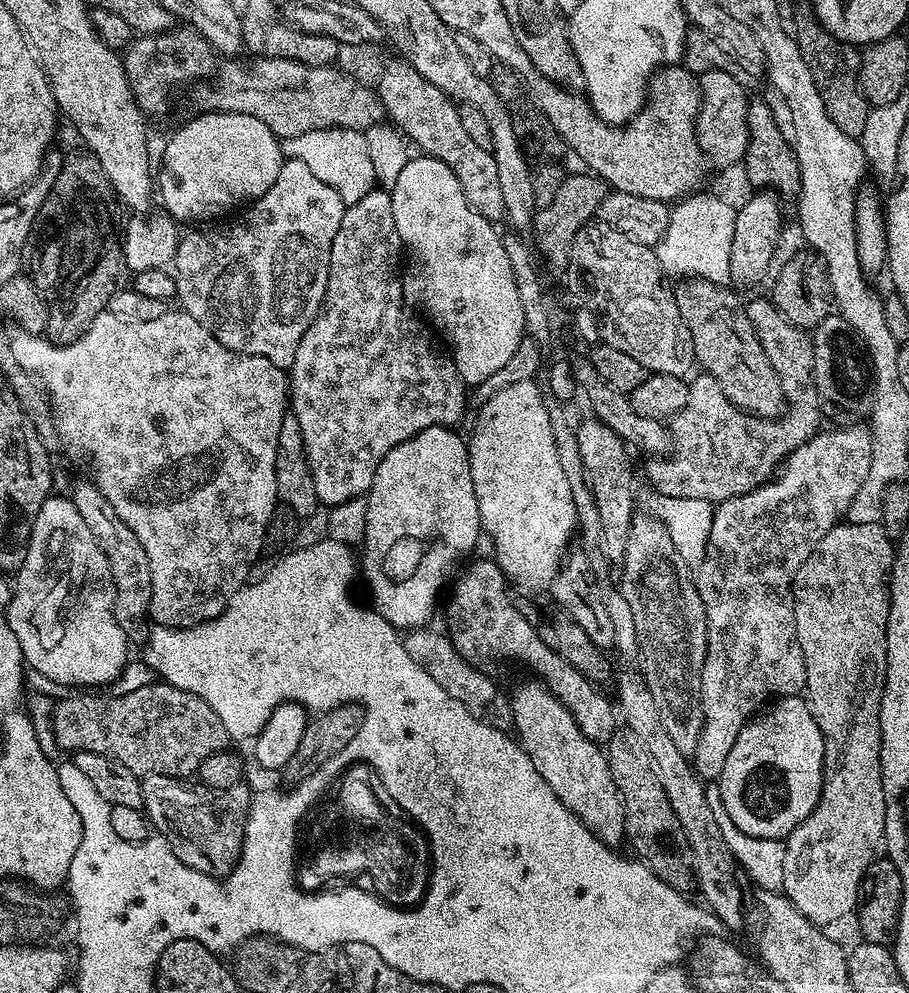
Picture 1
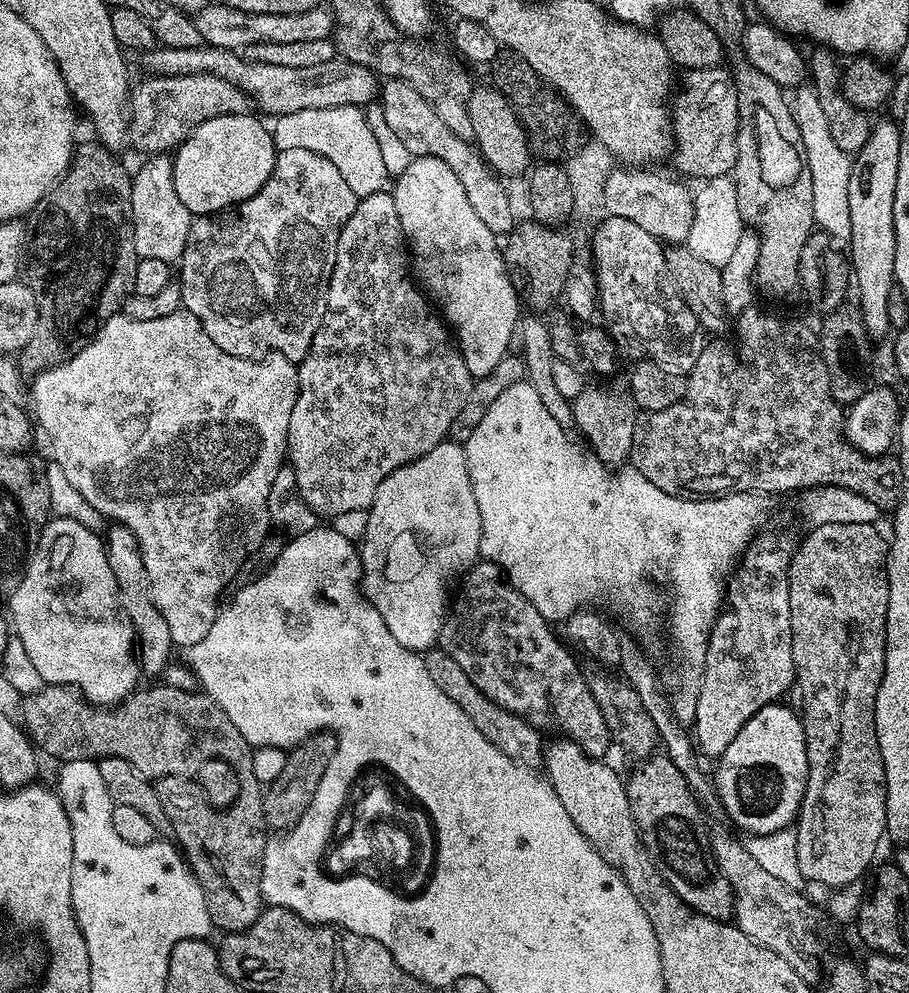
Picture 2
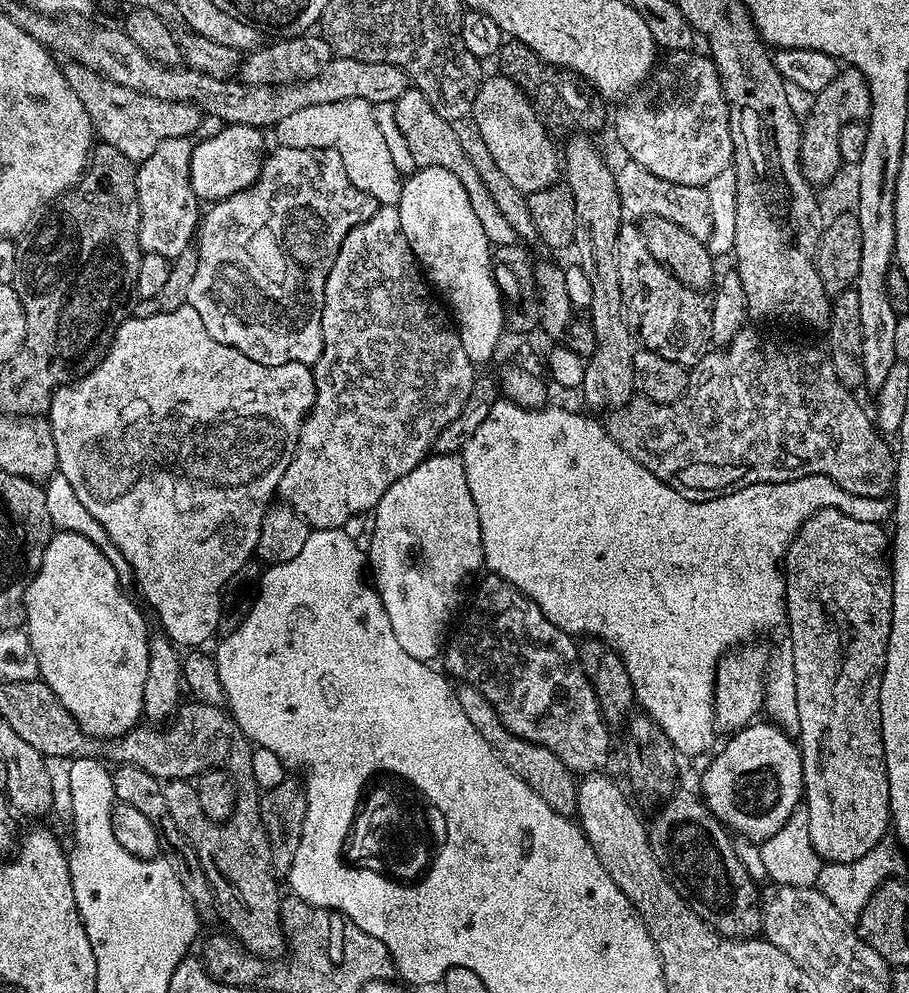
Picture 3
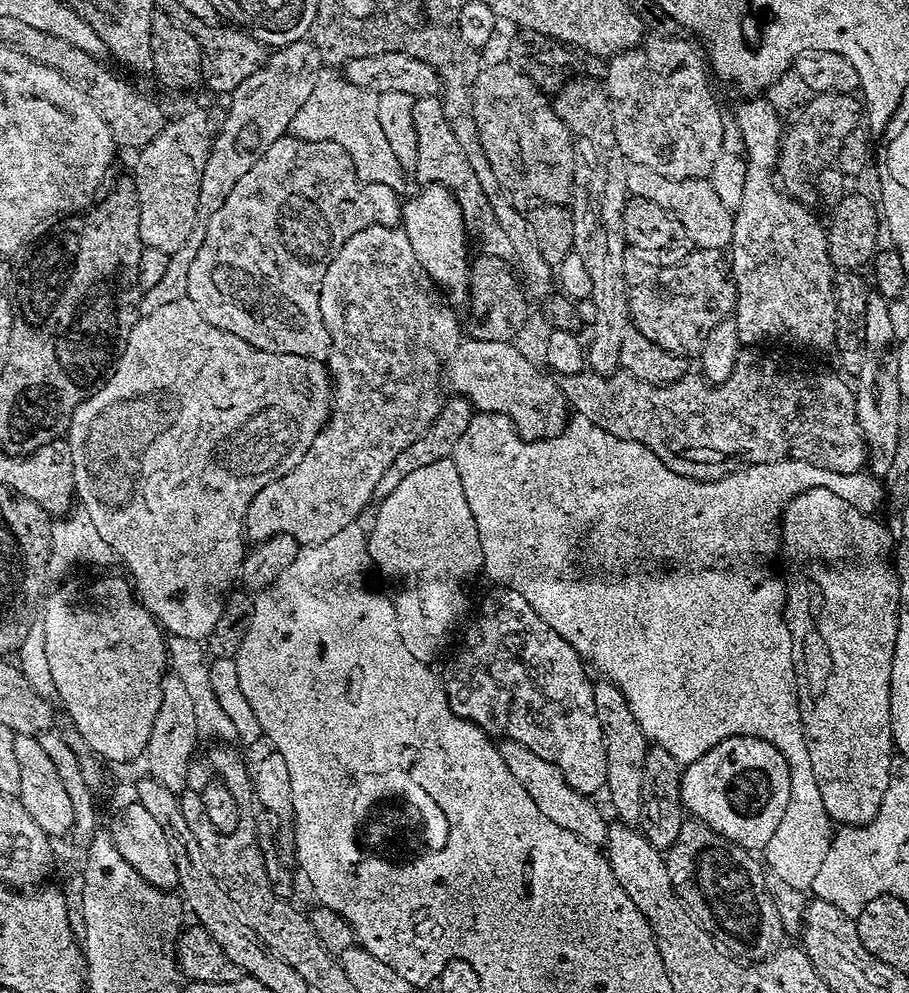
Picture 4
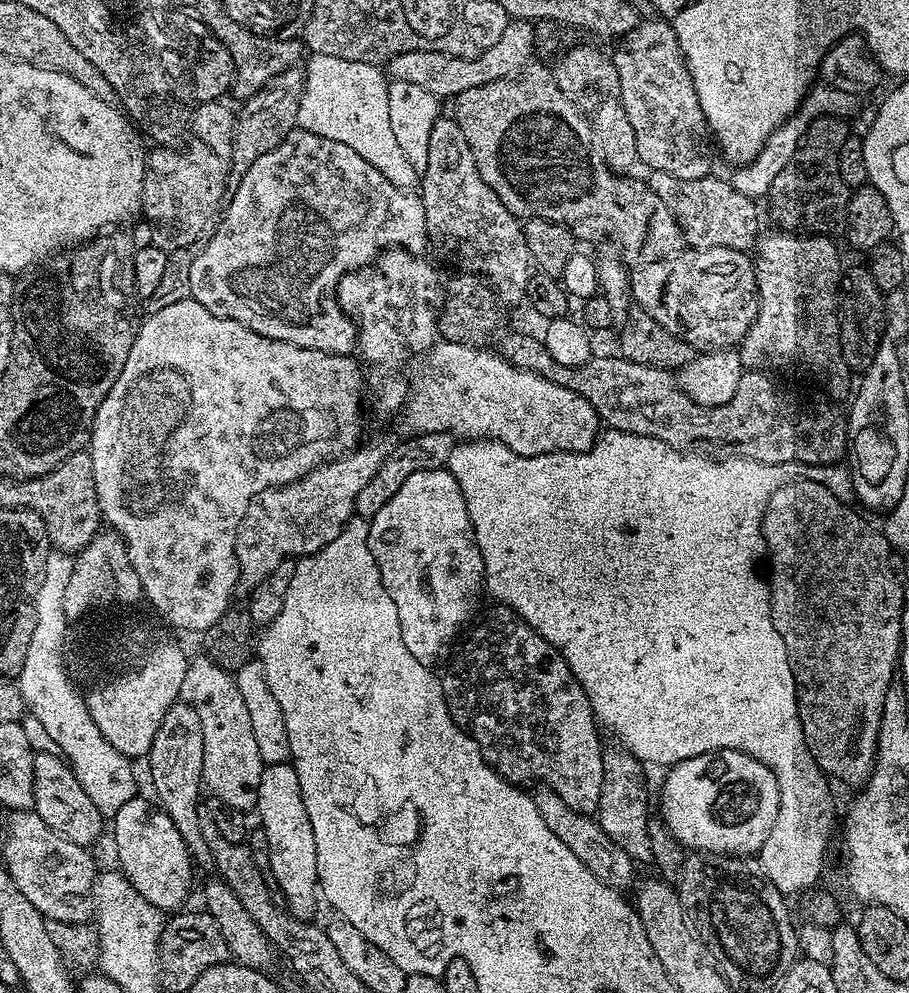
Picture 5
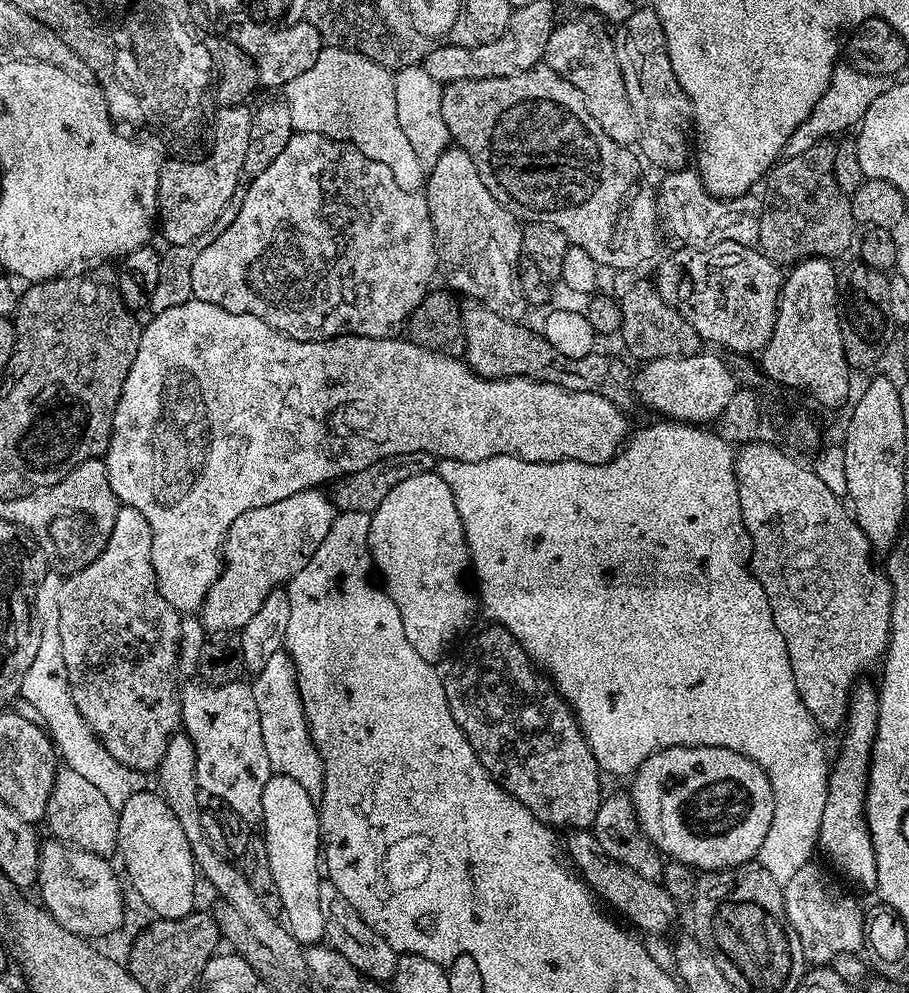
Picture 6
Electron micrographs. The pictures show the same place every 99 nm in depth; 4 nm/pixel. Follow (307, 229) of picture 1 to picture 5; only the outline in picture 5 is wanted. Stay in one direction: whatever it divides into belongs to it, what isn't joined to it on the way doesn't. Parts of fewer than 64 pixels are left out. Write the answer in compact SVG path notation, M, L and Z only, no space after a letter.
M299 126L293 128L290 134L286 134L282 143L274 150L270 150L270 154L262 154L262 158L258 158L258 162L254 162L254 166L250 166L250 170L246 170L246 174L242 174L235 181L231 196L223 209L215 232L203 241L202 247L194 258L194 266L190 266L189 293L191 299L206 306L206 310L210 310L210 314L230 318L234 322L254 330L254 334L262 334L271 340L290 342L294 346L302 346L310 350L338 352L347 355L357 347L356 326L352 323L351 318L340 309L340 303L336 301L336 287L339 286L340 280L346 273L355 272L357 268L367 268L385 249L401 248L420 254L425 251L423 248L430 243L424 201L415 191L394 186L394 182L390 182L390 178L386 178L378 170L374 170L374 166L370 166L370 162L366 162L366 158L362 158L362 154L350 150L350 146L342 146L342 142L334 142L330 138L322 138L318 134L310 134Z

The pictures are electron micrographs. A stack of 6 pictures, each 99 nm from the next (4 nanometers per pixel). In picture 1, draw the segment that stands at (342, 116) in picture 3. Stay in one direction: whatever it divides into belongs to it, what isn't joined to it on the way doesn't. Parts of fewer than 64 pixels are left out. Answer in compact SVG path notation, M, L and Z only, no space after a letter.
M323 128L298 134L294 138L282 141L282 151L289 160L302 162L315 176L338 190L345 206L365 198L377 187L374 166L370 163L370 154L366 151L366 138L363 131L354 128Z

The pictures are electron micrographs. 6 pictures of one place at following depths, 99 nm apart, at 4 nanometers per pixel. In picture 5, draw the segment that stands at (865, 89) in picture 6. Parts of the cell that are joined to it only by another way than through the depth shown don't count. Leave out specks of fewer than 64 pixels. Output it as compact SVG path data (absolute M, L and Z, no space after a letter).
M820 82L809 88L808 93L804 95L804 101L796 107L796 112L790 114L790 118L786 118L786 122L782 122L782 126L778 126L774 130L774 134L770 134L770 138L756 157L749 164L739 165L733 171L736 173L730 176L730 182L734 186L734 190L738 190L738 194L746 194L754 201L767 197L772 180L778 178L781 164L790 162L790 158L794 158L794 150L798 150L806 130L810 130L814 121L823 116L851 117L851 112L856 108L856 100L857 97L853 93L838 90L832 84Z

